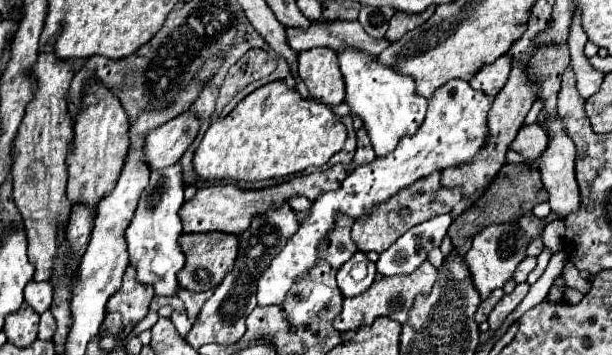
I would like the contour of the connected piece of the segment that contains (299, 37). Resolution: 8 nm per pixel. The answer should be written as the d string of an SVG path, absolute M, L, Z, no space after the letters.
M319 20L311 22L309 28L287 28L287 42L295 52L311 50L317 46L343 52L345 48L355 48L359 52L377 56L383 52L389 42L371 38L359 22L341 22L341 20Z

